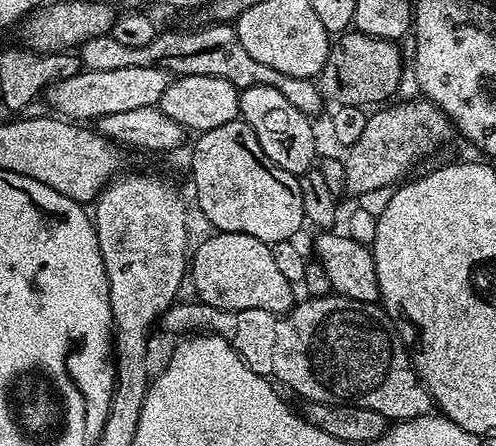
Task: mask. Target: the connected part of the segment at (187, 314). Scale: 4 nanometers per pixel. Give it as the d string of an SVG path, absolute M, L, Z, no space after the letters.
M335 292L329 294L327 298L297 301L291 310L281 314L259 308L238 311L216 310L199 300L191 301L184 303L181 301L172 305L164 313L162 326L173 330L176 334L181 333L180 335L185 332L200 332L205 328L221 334L226 341L232 343L232 349L255 374L265 375L275 380L281 387L289 386L294 393L301 394L308 402L370 408L370 412L382 412L384 418L396 422L405 422L433 413L432 397L420 377L416 375L409 347L400 337L396 325L384 311L383 305L341 298Z

